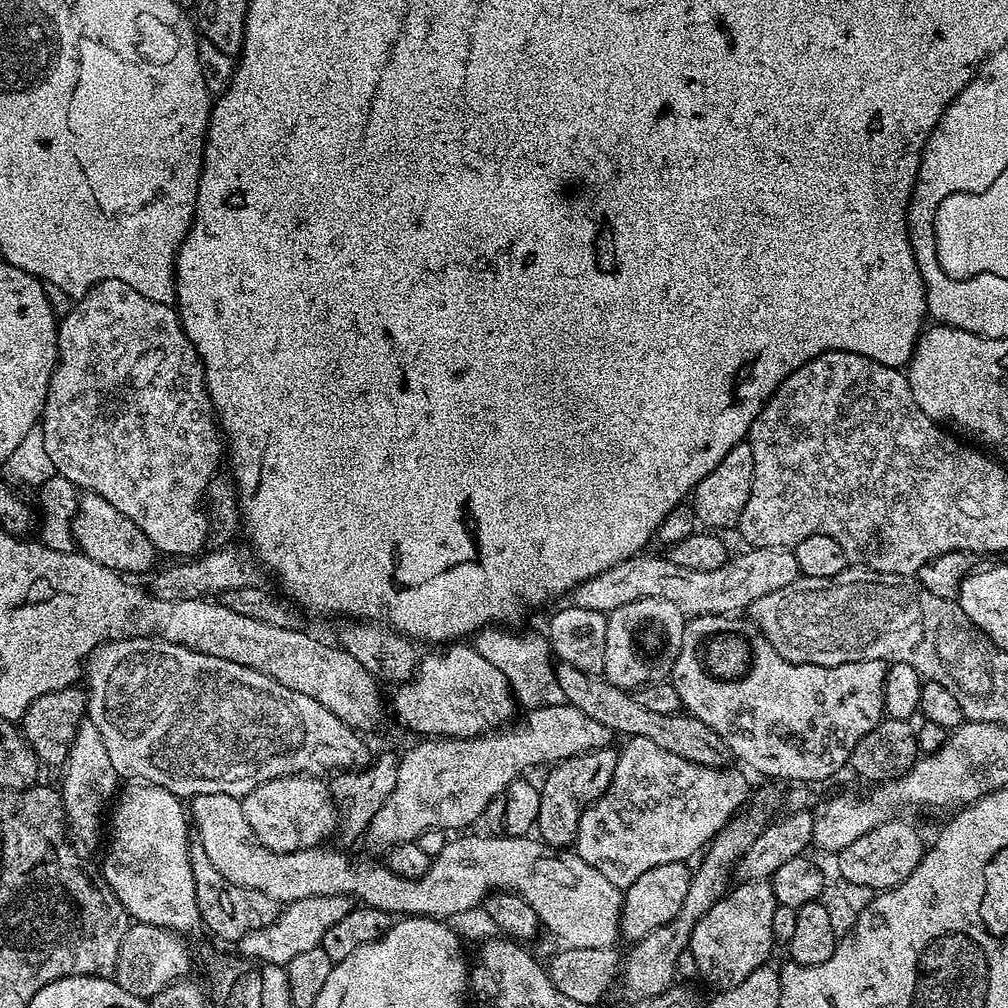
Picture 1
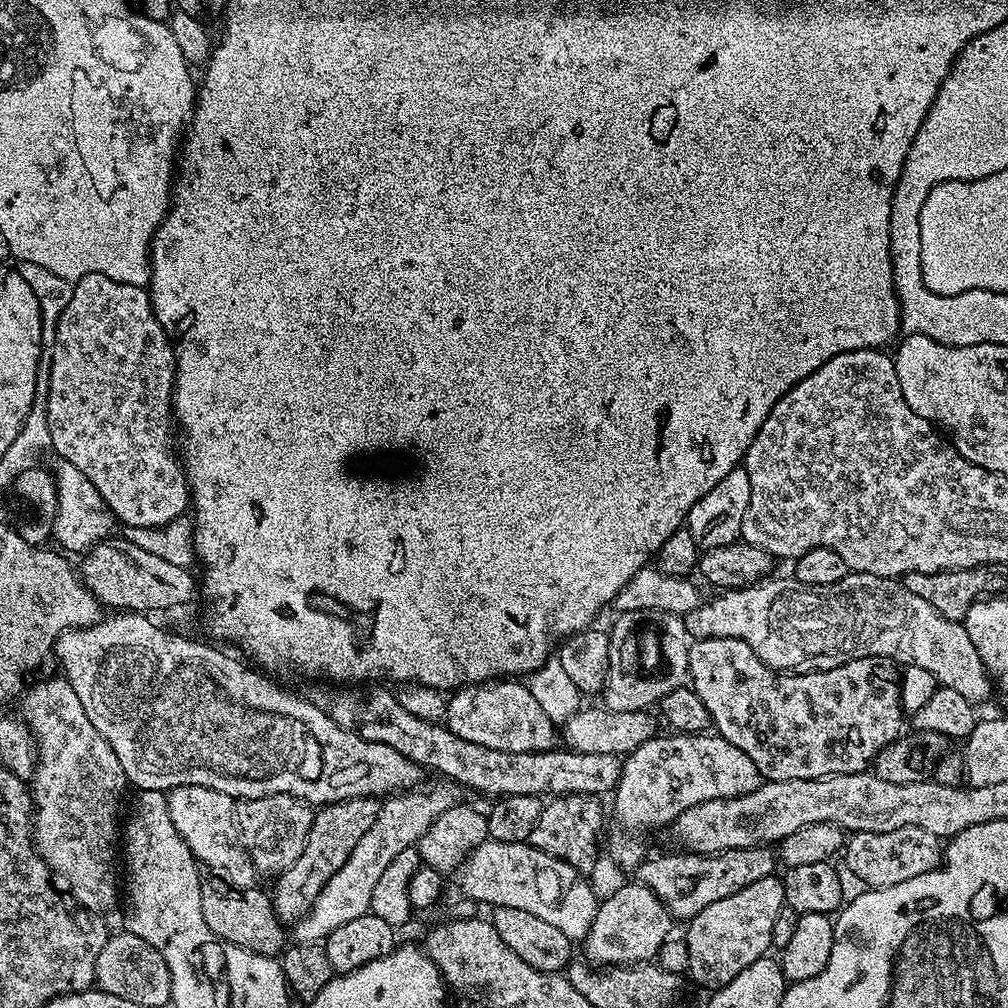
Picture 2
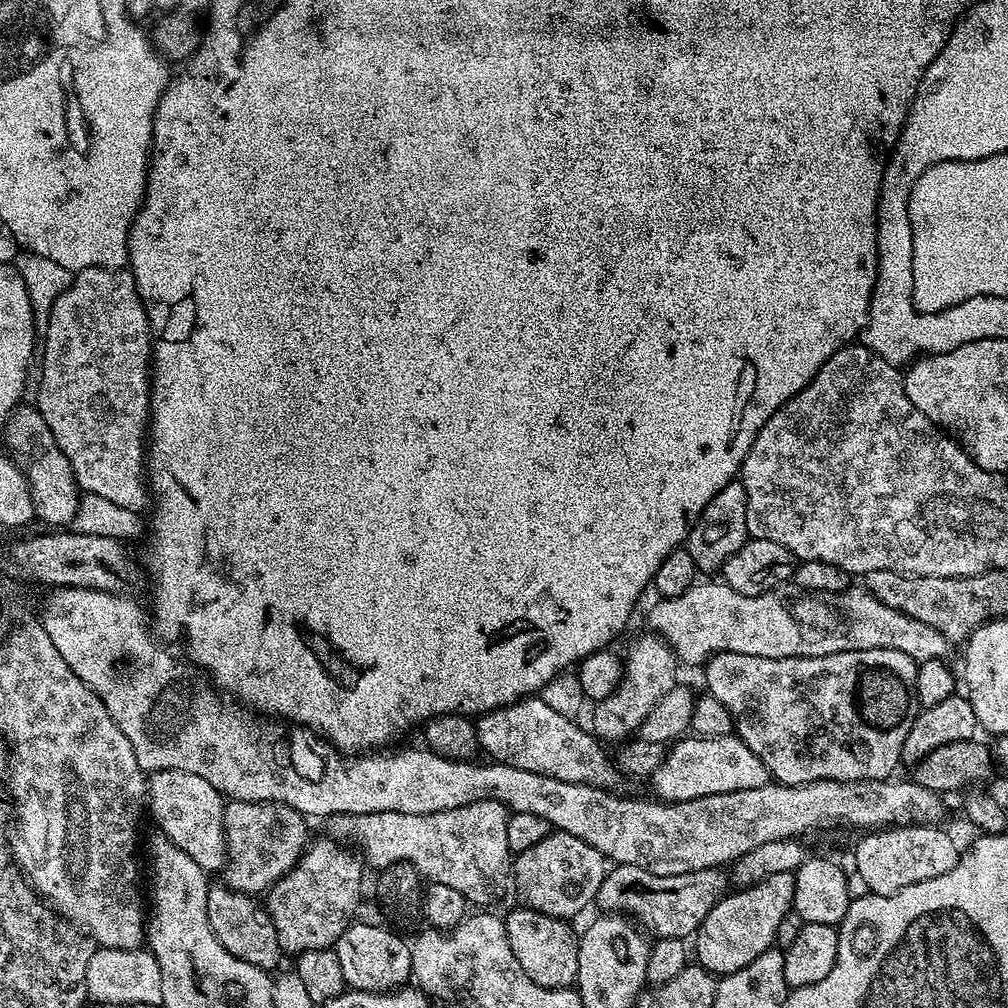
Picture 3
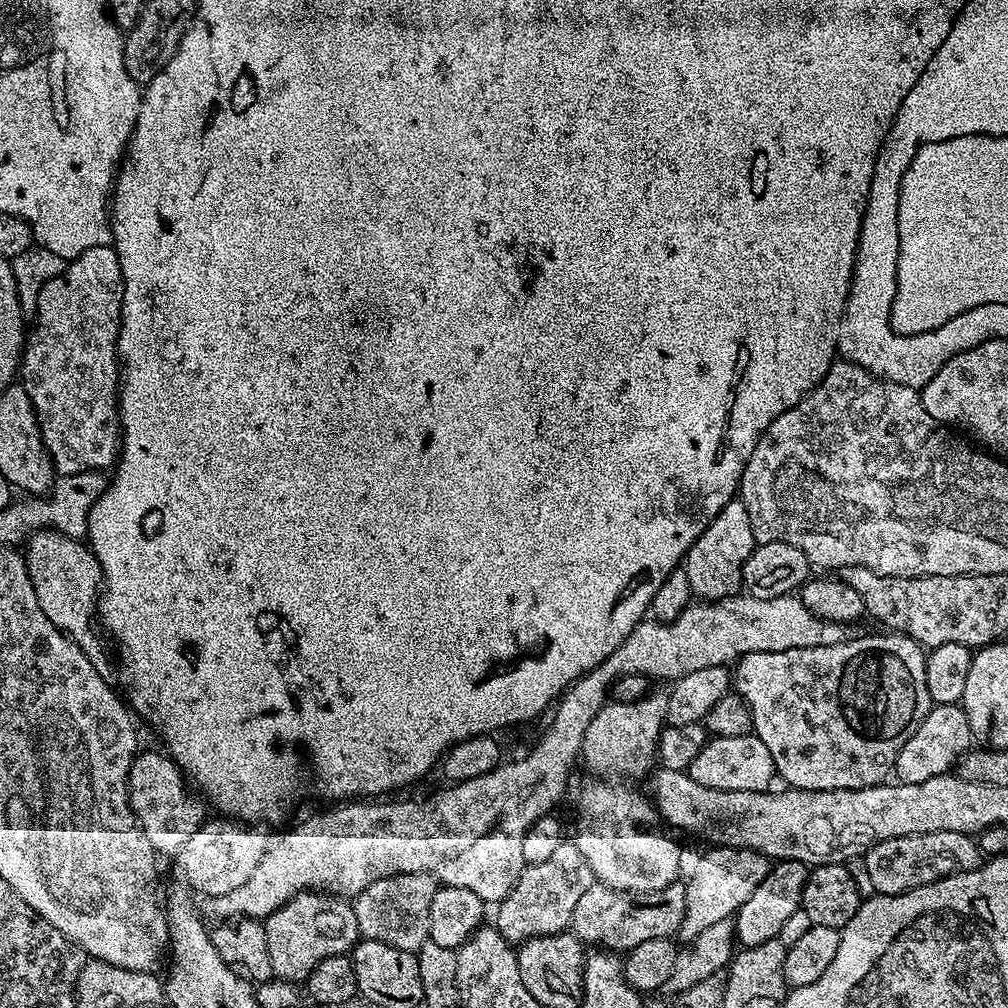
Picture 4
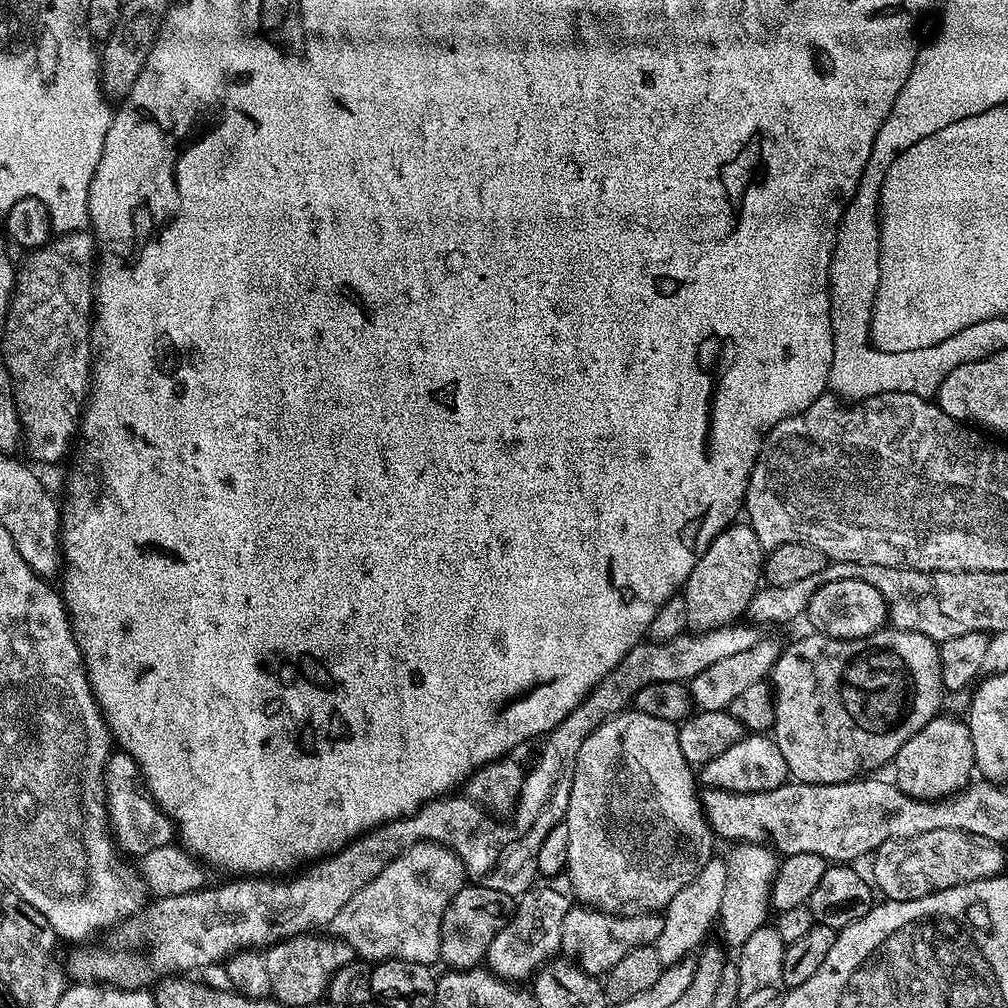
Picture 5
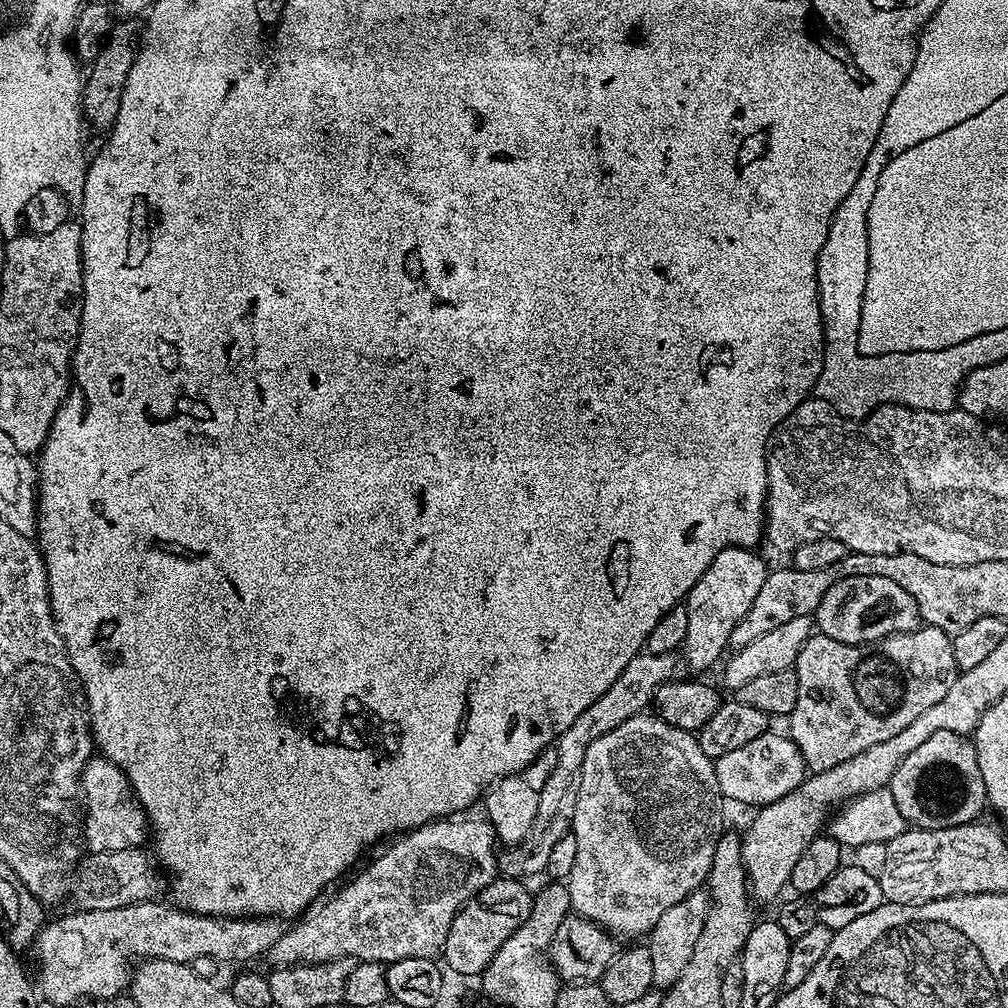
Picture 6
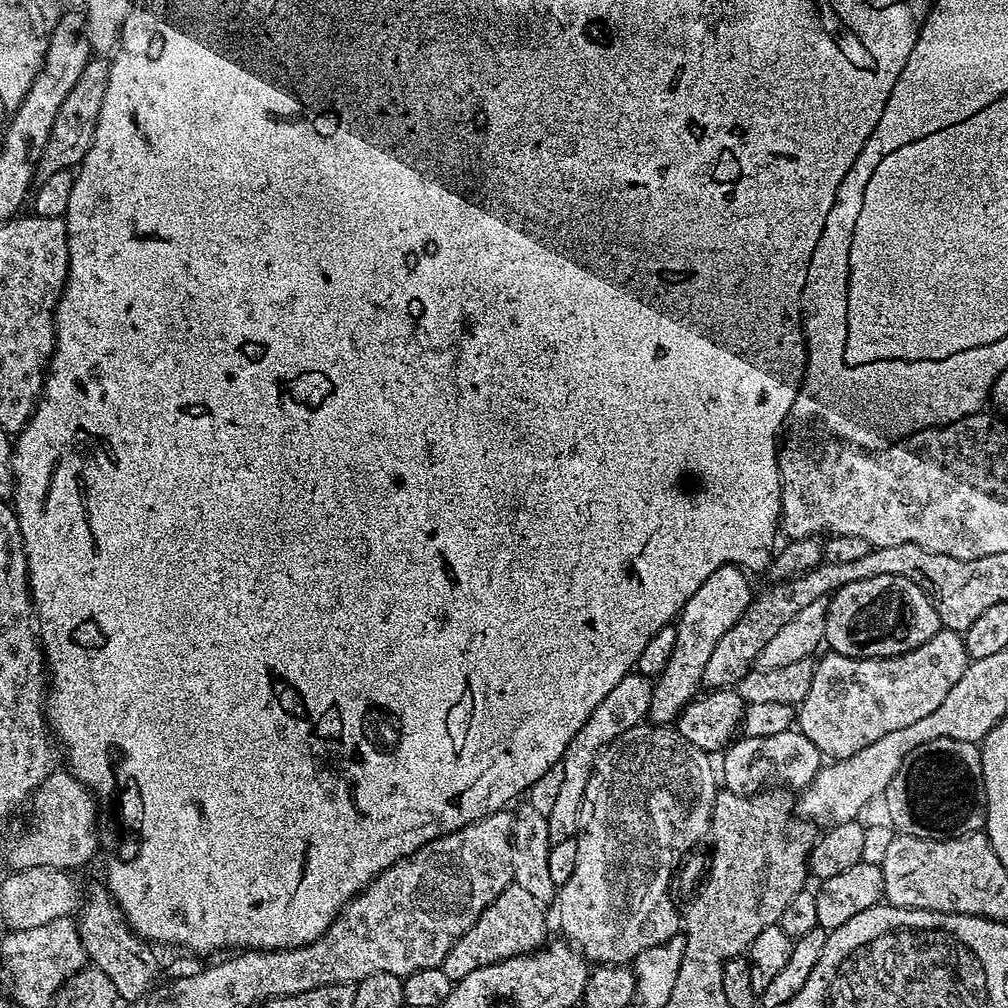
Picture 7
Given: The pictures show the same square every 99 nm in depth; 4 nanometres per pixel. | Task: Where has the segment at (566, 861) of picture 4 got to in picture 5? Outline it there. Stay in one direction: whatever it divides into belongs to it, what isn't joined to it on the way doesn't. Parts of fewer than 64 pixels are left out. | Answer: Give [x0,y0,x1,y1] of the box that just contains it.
[486,875,573,982]

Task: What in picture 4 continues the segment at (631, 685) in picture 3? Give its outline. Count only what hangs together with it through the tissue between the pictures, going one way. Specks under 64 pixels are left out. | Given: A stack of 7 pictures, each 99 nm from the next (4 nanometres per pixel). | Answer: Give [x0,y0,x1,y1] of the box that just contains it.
[582,694,668,780]

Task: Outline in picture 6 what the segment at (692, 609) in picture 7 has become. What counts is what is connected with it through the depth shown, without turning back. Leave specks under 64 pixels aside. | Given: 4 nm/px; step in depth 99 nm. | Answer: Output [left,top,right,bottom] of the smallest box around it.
[682,548,770,674]

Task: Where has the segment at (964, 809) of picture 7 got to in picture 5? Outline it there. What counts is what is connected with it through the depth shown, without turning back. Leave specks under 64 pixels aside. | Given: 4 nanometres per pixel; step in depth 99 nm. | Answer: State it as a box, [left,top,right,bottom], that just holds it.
[894,714,976,800]

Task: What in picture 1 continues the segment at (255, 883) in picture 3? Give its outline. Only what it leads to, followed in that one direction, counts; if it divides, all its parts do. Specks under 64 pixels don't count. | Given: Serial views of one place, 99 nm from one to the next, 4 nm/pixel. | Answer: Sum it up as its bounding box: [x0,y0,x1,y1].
[242,776,338,852]

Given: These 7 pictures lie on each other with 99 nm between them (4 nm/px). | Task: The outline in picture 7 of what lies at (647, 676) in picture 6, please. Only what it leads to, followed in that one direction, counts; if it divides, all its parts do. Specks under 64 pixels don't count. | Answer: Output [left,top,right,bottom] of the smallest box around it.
[546,674,653,845]

